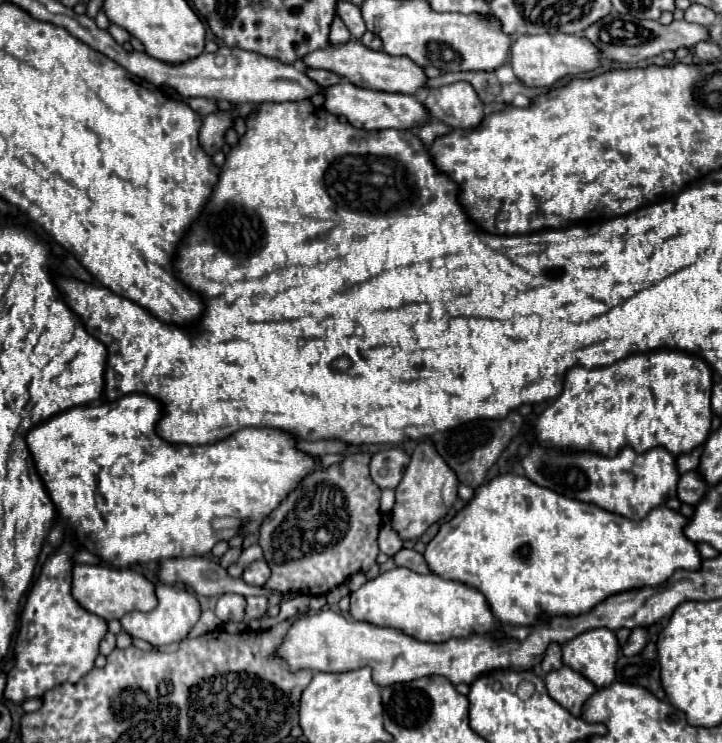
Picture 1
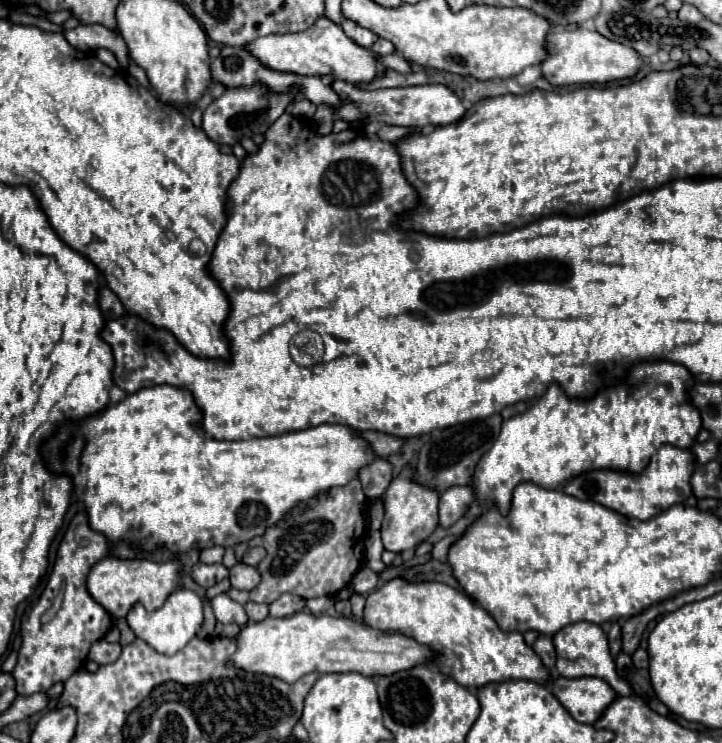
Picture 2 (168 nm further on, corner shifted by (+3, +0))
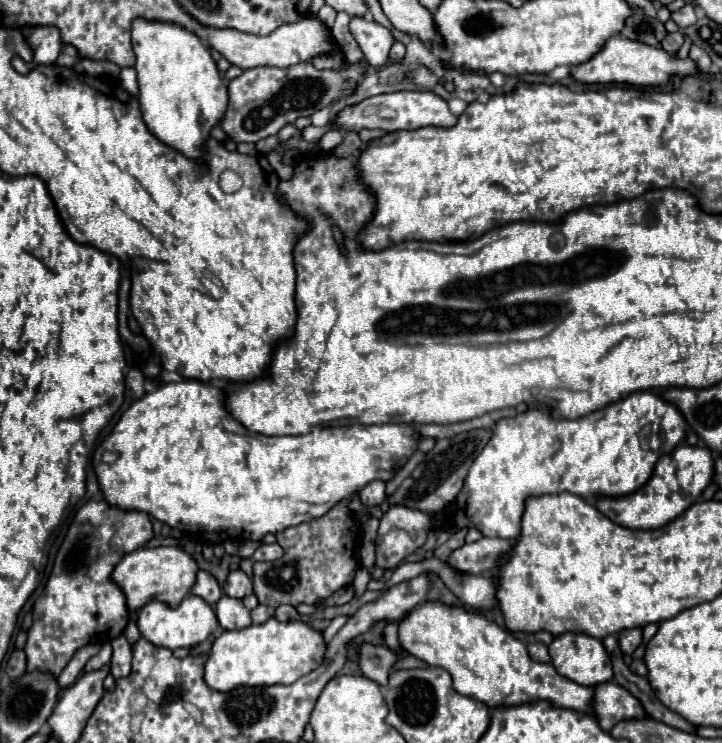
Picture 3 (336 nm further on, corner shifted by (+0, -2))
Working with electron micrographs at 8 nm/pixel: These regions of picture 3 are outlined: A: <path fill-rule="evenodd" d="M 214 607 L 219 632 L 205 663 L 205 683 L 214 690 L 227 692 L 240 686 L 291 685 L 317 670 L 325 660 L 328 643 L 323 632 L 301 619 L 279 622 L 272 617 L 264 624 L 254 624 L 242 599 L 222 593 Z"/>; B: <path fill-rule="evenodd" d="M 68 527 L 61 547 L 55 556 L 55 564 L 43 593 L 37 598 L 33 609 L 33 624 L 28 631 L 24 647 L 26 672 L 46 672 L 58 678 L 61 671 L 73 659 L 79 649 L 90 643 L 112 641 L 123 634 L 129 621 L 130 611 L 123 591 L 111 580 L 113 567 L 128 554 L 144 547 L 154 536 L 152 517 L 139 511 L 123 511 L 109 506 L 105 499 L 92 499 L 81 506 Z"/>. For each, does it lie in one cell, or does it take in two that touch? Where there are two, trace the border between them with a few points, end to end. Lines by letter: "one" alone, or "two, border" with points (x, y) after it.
A: two, border (251, 623), (237, 629), (219, 630)
B: one

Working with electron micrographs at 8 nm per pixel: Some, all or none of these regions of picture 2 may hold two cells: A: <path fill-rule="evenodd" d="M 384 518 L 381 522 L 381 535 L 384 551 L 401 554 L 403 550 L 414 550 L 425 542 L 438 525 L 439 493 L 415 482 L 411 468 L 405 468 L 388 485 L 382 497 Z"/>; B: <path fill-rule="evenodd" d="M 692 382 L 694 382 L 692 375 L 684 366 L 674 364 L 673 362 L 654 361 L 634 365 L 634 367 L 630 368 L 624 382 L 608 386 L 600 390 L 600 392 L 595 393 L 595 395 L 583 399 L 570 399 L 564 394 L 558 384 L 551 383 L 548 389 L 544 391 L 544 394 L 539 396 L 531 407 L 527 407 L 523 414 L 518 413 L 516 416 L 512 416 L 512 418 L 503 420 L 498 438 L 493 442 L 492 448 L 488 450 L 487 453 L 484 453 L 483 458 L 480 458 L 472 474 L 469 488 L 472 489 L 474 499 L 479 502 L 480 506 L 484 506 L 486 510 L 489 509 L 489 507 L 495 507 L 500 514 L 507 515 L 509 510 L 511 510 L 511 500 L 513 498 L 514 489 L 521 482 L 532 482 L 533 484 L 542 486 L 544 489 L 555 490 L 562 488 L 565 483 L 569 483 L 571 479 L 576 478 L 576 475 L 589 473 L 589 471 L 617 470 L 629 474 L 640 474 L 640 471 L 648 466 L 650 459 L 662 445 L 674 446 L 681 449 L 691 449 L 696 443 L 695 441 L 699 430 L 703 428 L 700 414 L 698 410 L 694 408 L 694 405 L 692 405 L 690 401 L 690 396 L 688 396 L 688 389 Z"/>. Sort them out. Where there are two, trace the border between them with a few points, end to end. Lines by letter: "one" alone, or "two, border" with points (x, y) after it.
A: one
B: one

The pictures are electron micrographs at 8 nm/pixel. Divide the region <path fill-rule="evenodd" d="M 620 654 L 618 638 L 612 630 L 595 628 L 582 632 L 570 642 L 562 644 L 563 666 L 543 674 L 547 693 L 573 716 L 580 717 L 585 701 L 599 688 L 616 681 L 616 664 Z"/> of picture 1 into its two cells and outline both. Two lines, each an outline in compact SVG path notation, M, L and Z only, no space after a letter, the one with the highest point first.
M607 628L586 630L562 644L563 665L582 674L598 689L616 681L620 654L618 638Z
M569 666L543 674L547 693L573 716L580 717L582 706L598 690L592 682Z

